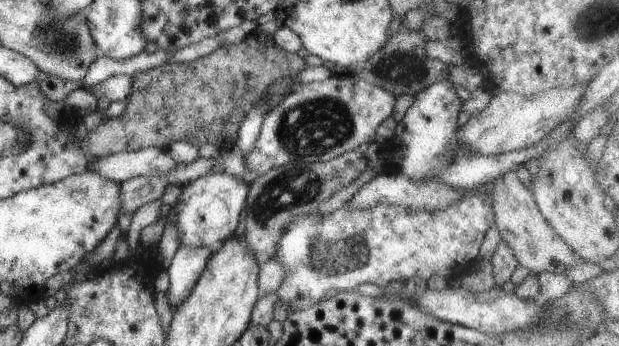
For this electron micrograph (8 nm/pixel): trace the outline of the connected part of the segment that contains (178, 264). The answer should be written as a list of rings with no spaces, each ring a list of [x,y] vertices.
[[[220,242],[206,247],[179,247],[173,255],[171,264],[166,268],[168,285],[164,294],[166,302],[174,313],[180,303],[191,292],[192,286],[207,264],[209,255],[221,246]]]

